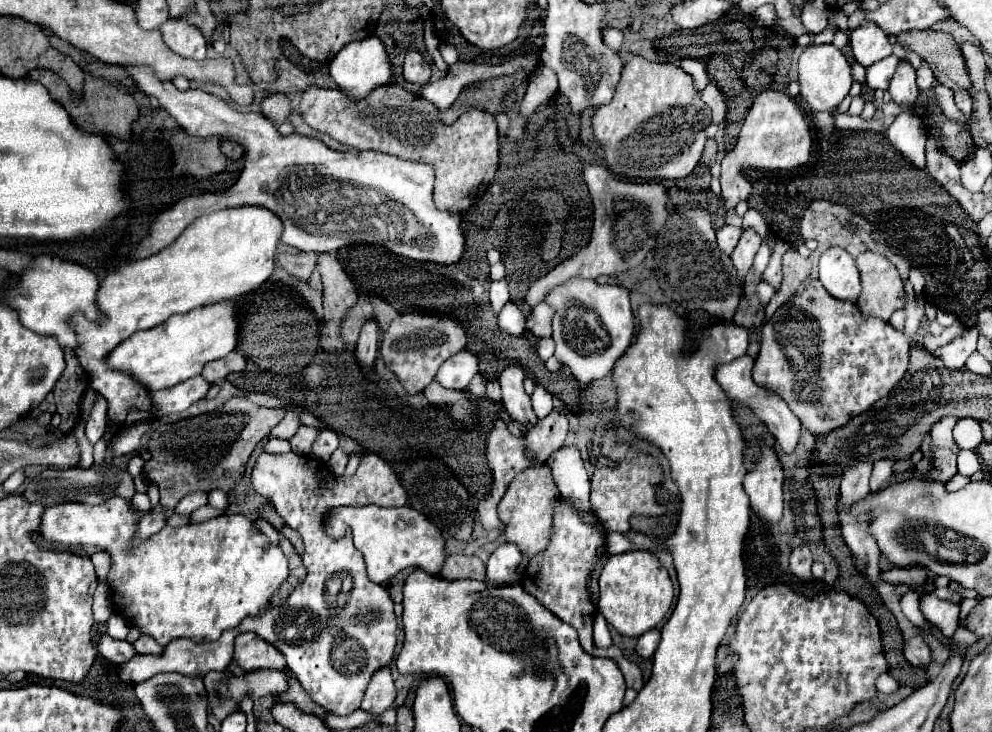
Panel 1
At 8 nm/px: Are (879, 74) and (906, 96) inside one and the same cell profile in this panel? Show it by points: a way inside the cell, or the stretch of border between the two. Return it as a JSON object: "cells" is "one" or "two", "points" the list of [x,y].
{"cells":"two","points":[[888,89],[890,81],[892,80],[894,73],[897,71],[898,65],[901,63],[901,60]]}

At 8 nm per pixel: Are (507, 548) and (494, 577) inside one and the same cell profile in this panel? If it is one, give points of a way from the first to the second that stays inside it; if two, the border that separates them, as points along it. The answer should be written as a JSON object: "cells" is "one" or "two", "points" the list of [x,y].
{"cells":"one","points":[[501,564]]}

